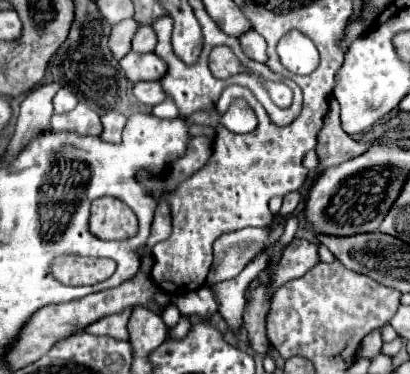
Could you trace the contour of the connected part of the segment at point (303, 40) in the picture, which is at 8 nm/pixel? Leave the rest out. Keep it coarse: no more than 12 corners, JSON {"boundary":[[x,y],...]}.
{"boundary":[[298,30],[280,40],[280,62],[292,74],[318,68],[314,42]]}

